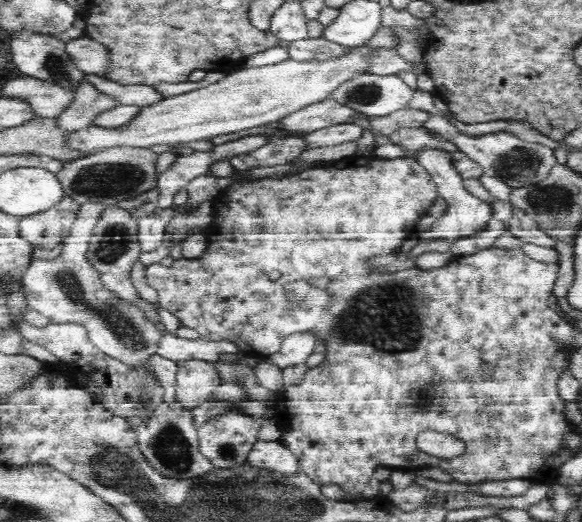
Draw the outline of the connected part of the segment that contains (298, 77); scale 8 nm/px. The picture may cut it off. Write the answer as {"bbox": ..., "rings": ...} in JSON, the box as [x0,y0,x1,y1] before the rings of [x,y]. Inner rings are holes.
{"bbox":[71,47,372,150],"rings":[[[356,47],[356,52],[342,60],[330,62],[296,62],[286,60],[282,64],[232,69],[214,84],[202,86],[179,96],[164,99],[147,106],[130,129],[106,131],[92,126],[78,130],[71,139],[71,146],[79,150],[106,150],[115,146],[150,146],[156,144],[190,143],[208,140],[218,135],[236,133],[266,123],[276,123],[290,112],[296,112],[309,104],[328,99],[341,83],[360,74],[367,52],[372,48]]]}

